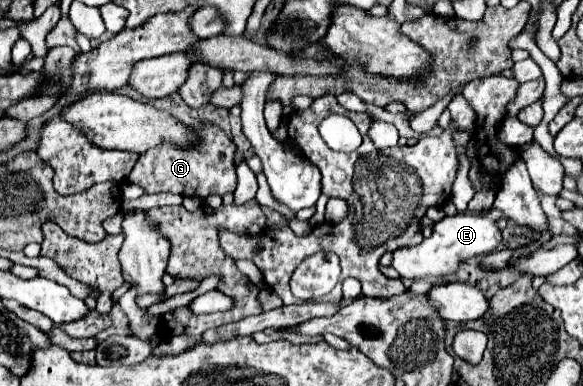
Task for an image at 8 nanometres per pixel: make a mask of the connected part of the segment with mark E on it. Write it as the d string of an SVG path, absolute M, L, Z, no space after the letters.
M454 215L444 217L432 229L430 237L424 237L420 245L402 247L394 251L392 267L400 273L402 279L416 281L416 279L440 279L454 275L462 263L468 259L488 255L500 243L500 229L496 227L496 219L492 215L478 217L478 215Z

